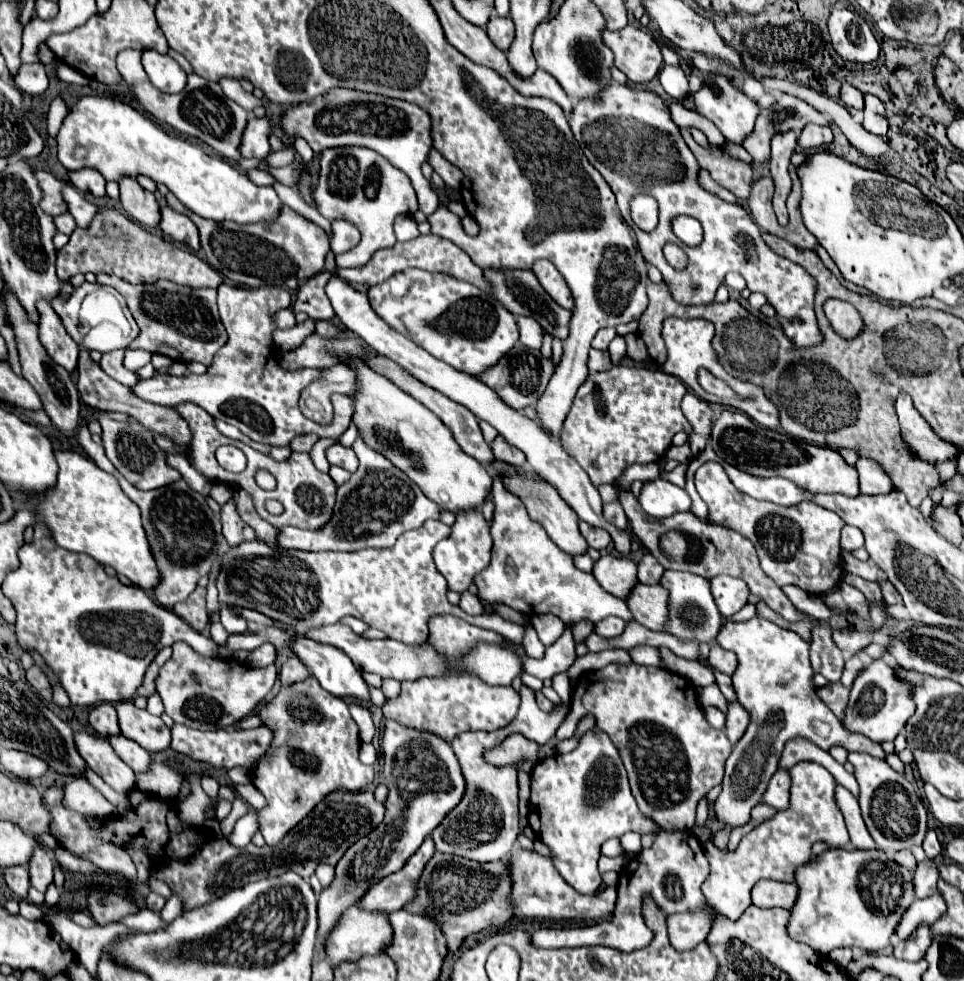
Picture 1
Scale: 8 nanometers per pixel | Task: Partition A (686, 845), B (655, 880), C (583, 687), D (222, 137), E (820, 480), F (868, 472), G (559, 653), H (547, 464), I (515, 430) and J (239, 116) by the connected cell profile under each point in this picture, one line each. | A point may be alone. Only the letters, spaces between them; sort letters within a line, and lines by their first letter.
A B
C
D J
E
F
G
H I

